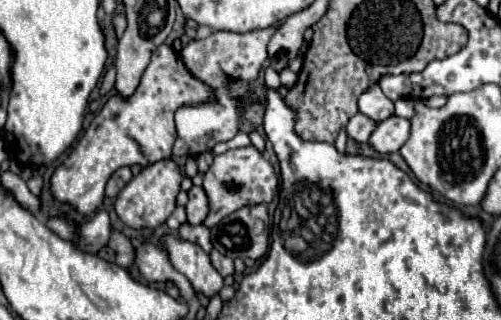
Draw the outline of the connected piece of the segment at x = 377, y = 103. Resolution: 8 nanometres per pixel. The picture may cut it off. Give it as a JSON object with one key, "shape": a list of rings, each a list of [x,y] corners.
{"shape":[[[372,84],[366,92],[358,98],[358,108],[362,114],[370,116],[376,122],[382,122],[394,114],[394,104],[384,96],[384,92],[378,88],[378,84]]]}

